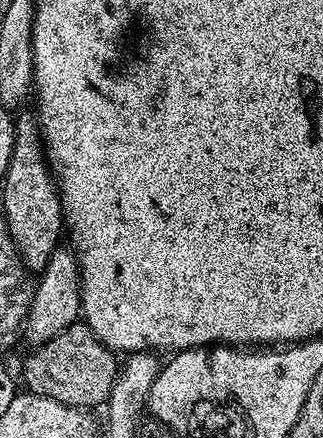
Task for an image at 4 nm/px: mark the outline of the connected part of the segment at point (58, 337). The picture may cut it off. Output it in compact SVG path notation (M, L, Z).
M80 321L72 323L32 351L22 365L25 388L31 394L84 410L96 409L96 406L107 402L118 374L118 359L87 324Z

